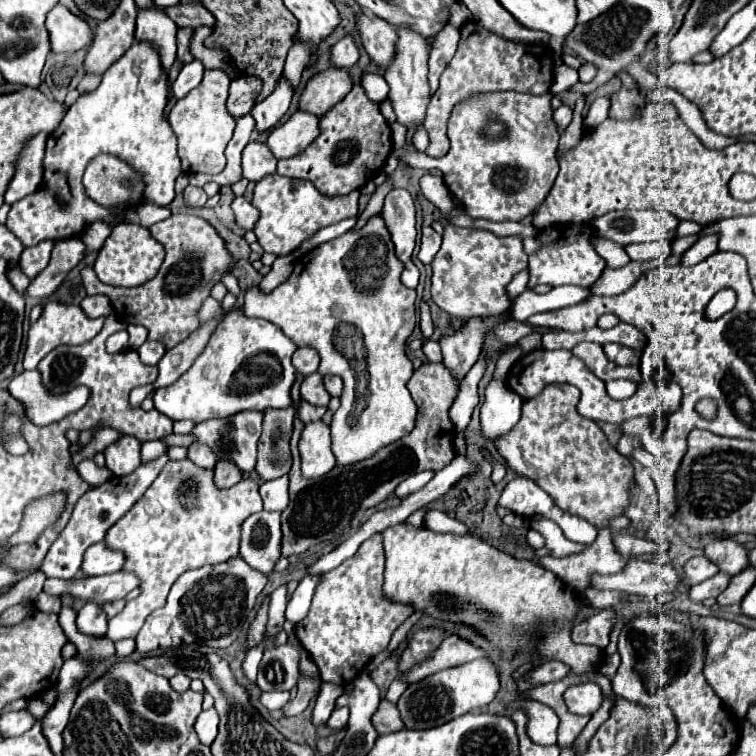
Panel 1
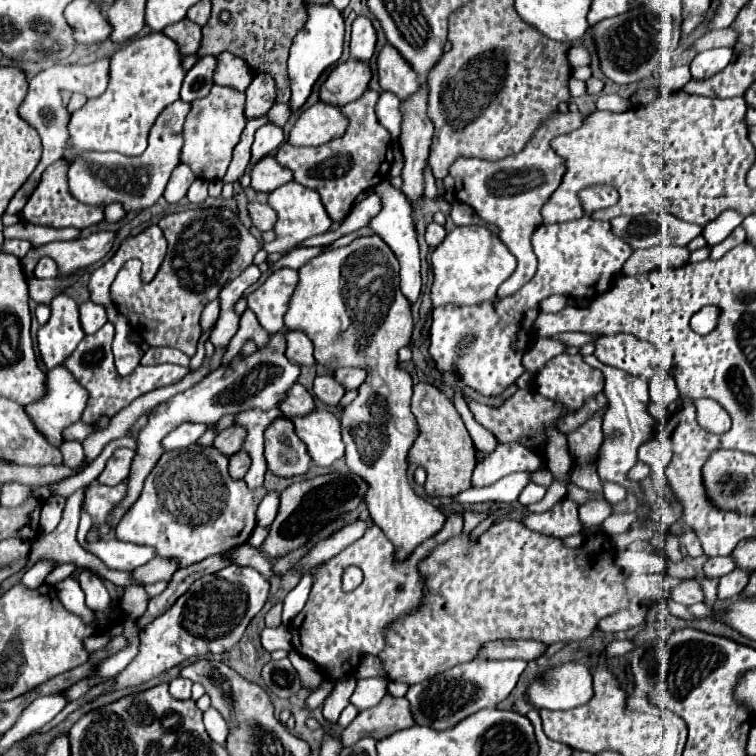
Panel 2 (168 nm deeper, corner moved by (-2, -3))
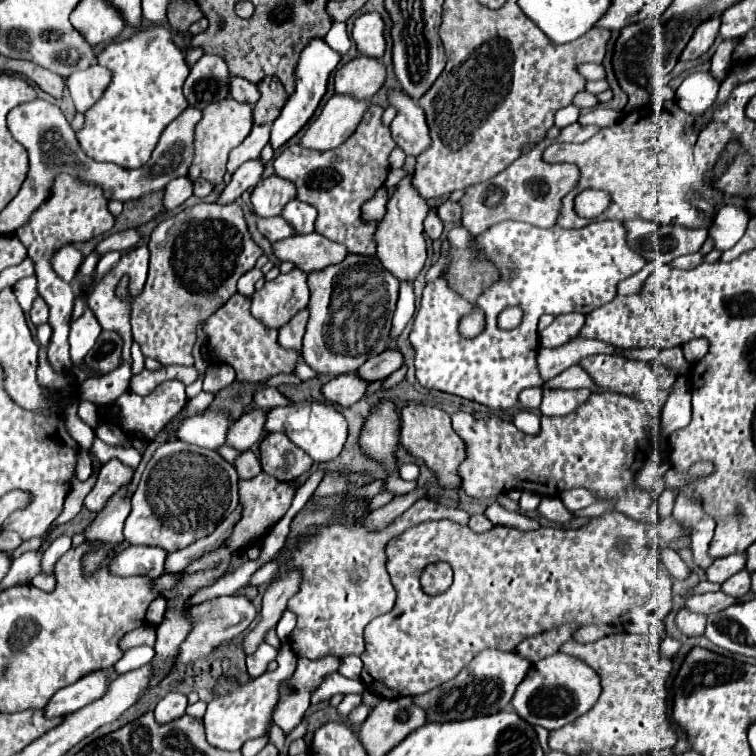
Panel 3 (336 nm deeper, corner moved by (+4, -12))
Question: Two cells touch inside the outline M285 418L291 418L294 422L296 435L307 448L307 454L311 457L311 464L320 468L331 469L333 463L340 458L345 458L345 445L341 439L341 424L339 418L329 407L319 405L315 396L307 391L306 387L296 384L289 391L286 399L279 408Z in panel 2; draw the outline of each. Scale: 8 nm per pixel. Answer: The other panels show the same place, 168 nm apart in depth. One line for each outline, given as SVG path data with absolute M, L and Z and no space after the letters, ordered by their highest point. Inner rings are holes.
M296 384L289 391L286 399L280 404L280 410L285 418L305 417L318 408L315 396L306 387Z
M329 407L318 408L305 417L291 418L296 435L307 448L311 464L331 469L333 463L345 458L345 445L341 439L339 418Z

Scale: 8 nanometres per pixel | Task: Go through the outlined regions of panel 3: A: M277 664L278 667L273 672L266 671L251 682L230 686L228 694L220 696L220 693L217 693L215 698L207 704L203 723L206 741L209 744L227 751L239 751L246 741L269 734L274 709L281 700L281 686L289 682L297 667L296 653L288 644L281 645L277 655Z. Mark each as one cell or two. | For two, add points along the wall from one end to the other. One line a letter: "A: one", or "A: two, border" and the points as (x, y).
A: one

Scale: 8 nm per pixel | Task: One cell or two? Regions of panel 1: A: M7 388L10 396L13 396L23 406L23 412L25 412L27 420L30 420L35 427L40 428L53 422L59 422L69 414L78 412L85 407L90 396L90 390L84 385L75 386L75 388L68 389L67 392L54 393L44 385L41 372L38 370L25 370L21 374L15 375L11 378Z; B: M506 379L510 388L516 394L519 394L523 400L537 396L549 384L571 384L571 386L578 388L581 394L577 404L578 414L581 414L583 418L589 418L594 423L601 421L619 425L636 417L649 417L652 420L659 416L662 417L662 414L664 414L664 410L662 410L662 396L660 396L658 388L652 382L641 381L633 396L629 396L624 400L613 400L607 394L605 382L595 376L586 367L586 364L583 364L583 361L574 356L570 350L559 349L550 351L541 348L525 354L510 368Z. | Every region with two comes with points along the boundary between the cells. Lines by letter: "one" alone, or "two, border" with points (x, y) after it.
A: one
B: one

